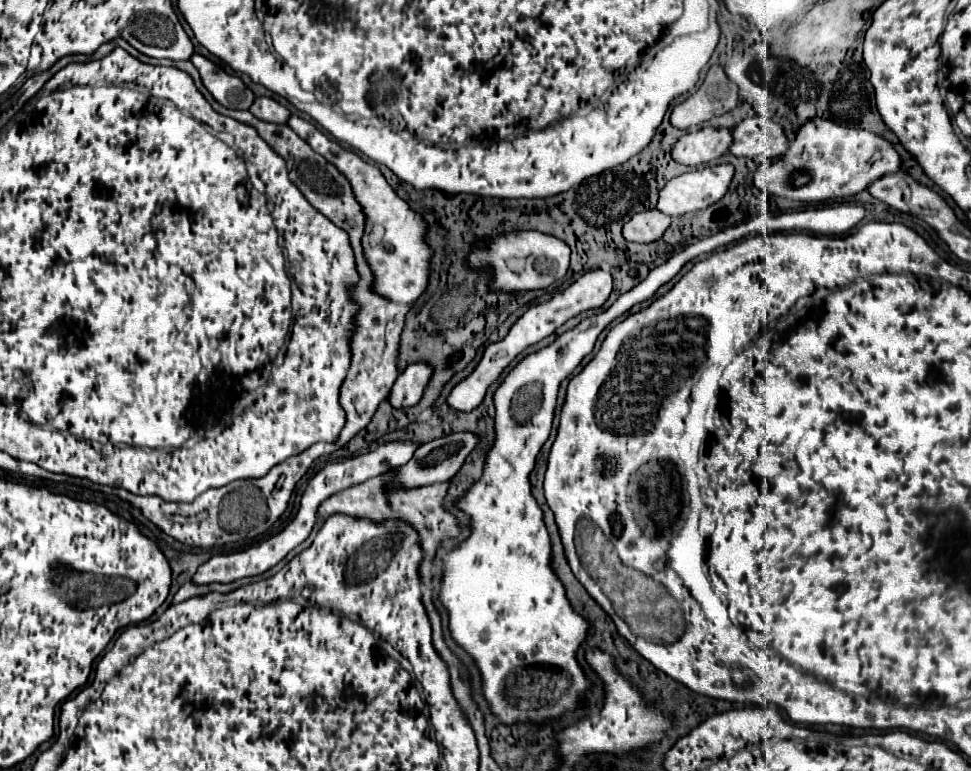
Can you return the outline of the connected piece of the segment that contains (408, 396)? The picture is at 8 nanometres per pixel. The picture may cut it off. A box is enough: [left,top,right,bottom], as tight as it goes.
[388,362,432,408]

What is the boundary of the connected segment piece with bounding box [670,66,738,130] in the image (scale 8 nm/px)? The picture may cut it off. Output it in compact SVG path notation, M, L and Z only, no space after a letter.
M712 66L706 72L702 86L690 94L686 100L674 106L670 114L672 126L688 130L700 126L702 122L730 112L738 102L738 88L728 80L722 66Z

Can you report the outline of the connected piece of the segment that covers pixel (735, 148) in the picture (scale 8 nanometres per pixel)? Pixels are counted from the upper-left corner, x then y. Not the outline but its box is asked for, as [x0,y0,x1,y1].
[730,116,788,162]

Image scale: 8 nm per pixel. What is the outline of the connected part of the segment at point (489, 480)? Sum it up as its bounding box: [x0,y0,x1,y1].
[438,203,864,726]

